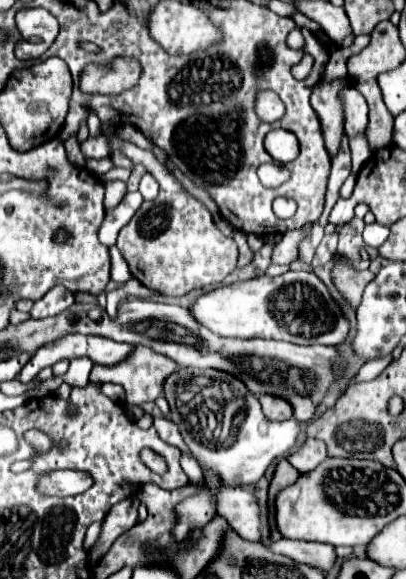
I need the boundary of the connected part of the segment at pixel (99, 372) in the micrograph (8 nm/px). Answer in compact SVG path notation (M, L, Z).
M137 345L133 349L133 353L119 365L115 367L103 367L103 365L95 365L91 371L91 381L101 381L101 383L119 383L123 385L125 393L127 393L127 405L143 405L149 401L155 401L157 397L163 395L163 381L177 369L175 361L171 361L169 357L151 351L149 347L141 347Z

